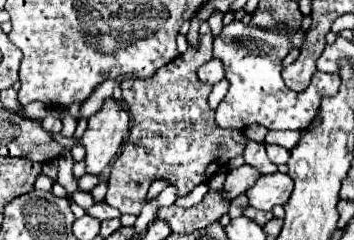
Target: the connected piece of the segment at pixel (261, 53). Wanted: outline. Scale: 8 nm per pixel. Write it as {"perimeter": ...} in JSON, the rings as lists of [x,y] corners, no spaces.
{"perimeter":[[[232,21],[222,29],[222,33],[214,39],[214,55],[224,63],[230,89],[216,109],[216,123],[220,127],[246,129],[258,123],[266,129],[302,131],[312,123],[320,107],[320,99],[338,91],[338,75],[319,71],[314,74],[306,91],[296,93],[292,89],[284,89],[284,79],[281,77],[282,59],[294,45],[300,45],[302,39],[302,31],[286,37],[270,35],[270,31],[254,31],[254,27],[244,25],[242,21]]]}

